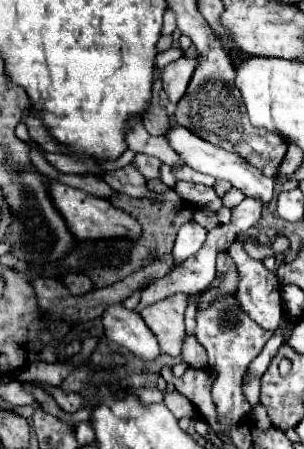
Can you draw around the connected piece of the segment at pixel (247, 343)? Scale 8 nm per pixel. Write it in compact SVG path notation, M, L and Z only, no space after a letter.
M224 295L222 299L210 303L204 311L198 311L196 321L198 321L196 339L208 351L208 365L218 373L211 393L216 405L216 413L218 413L218 423L222 425L222 431L226 433L234 425L240 425L242 421L246 421L246 417L252 411L250 403L244 399L244 393L242 393L242 377L248 363L262 351L262 347L274 333L268 333L250 317L246 317L238 309L238 305L232 301L232 295Z

